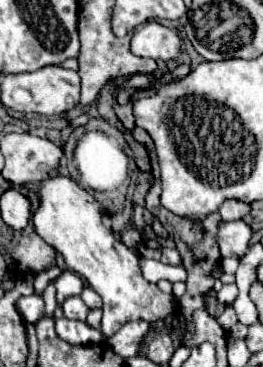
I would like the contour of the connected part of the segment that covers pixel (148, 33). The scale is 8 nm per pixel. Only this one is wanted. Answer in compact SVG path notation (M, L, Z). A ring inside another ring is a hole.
M155 21L145 23L131 37L131 51L139 57L151 57L161 61L171 61L177 57L181 47L179 35Z

